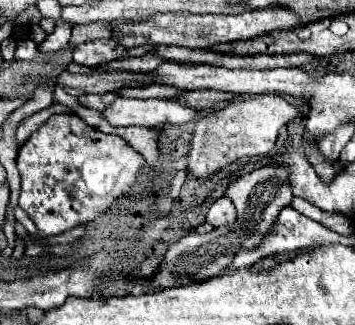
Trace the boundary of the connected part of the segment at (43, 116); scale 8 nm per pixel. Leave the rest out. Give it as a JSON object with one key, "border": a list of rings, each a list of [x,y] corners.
{"border":[[[55,104],[34,113],[24,119],[17,127],[16,141],[18,146],[23,145],[26,140],[52,115],[56,113],[73,113],[68,107],[62,104]]]}

